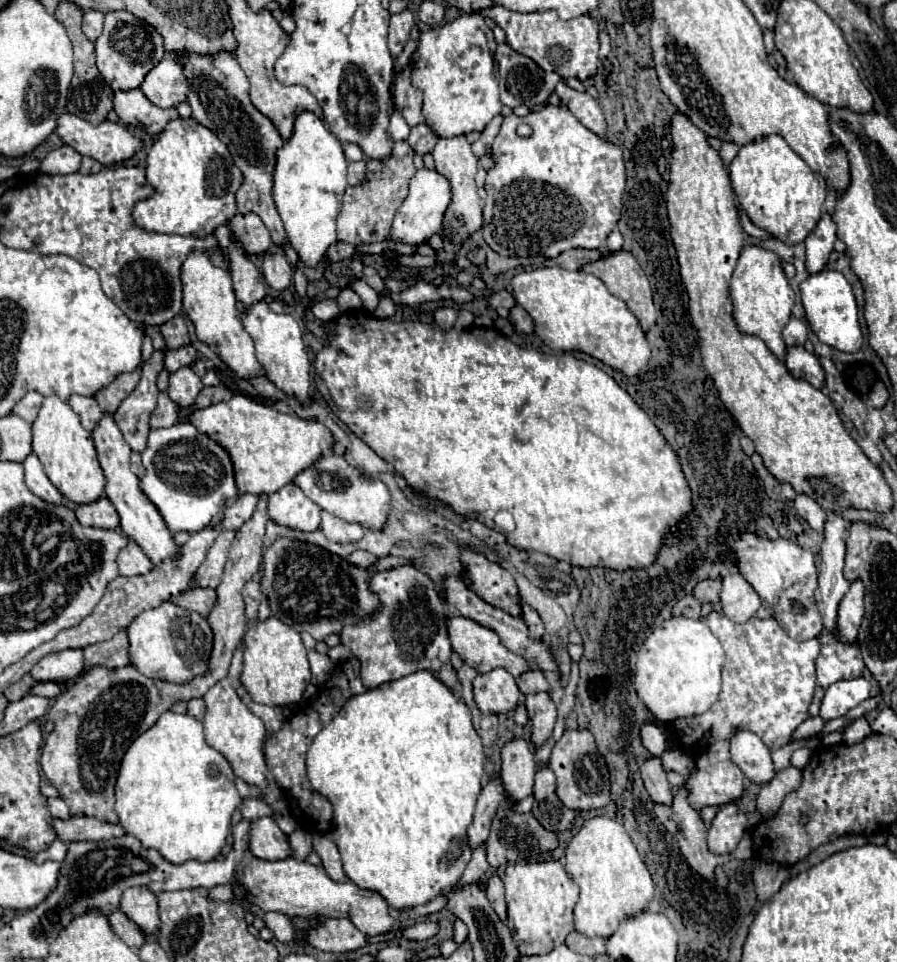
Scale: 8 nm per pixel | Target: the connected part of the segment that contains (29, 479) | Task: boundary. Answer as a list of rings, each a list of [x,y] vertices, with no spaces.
[[[33,452],[23,460],[23,468],[25,468],[25,484],[35,496],[39,496],[45,502],[53,502],[53,504],[63,502],[63,496],[51,484],[51,480],[45,476],[43,466],[41,466],[39,458]]]

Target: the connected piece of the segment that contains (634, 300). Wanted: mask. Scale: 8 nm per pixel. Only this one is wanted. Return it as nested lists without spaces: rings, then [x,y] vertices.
[[[625,250],[613,252],[613,254],[609,254],[609,258],[601,258],[601,260],[597,260],[597,262],[585,264],[583,270],[589,272],[589,274],[593,274],[593,276],[597,276],[597,278],[601,278],[601,280],[605,282],[607,290],[609,290],[613,296],[625,300],[627,308],[629,308],[629,310],[633,312],[633,316],[639,320],[639,326],[641,326],[643,332],[649,332],[649,330],[651,330],[651,326],[653,326],[655,320],[657,320],[657,316],[655,316],[655,306],[653,306],[653,292],[651,292],[651,286],[649,286],[649,280],[647,280],[647,276],[645,276],[643,268],[637,264],[637,260],[633,258],[633,254],[629,254],[629,252],[625,252]]]

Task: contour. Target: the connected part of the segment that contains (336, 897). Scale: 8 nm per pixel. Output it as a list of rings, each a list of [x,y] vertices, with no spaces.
[[[293,858],[287,860],[259,860],[251,862],[235,872],[233,884],[241,882],[247,888],[247,898],[261,910],[283,912],[293,916],[321,916],[321,918],[349,918],[361,932],[369,936],[387,934],[395,926],[395,918],[389,914],[389,904],[379,892],[359,888],[353,882],[333,882],[321,866],[309,866]]]

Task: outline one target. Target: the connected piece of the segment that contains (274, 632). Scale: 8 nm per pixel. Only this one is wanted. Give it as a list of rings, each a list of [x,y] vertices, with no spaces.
[[[271,616],[265,622],[257,622],[255,626],[251,626],[243,636],[243,644],[245,660],[241,684],[245,686],[253,702],[267,706],[287,706],[299,702],[311,678],[307,650],[301,642],[299,632]]]

